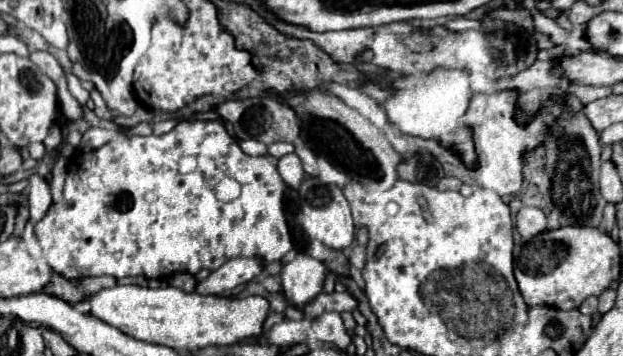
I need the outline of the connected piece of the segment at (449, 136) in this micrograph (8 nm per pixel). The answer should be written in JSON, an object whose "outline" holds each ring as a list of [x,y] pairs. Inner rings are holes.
{"outline":[[[437,67],[425,77],[409,75],[399,81],[395,81],[395,95],[385,101],[385,111],[391,123],[403,133],[403,135],[417,135],[423,139],[439,139],[443,145],[453,147],[459,151],[467,167],[475,167],[475,151],[471,141],[471,131],[457,123],[457,119],[465,113],[469,99],[473,95],[467,73],[457,69],[443,69]]]}

